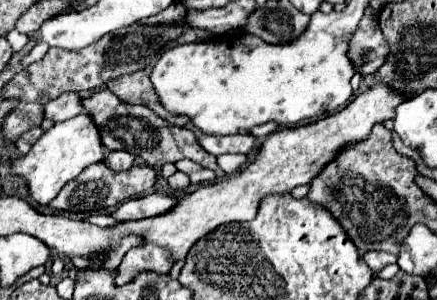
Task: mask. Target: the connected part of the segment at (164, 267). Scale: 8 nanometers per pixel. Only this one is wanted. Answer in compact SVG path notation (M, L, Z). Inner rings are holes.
M137 246L131 248L123 262L115 270L115 282L129 284L133 276L139 272L155 272L155 274L169 274L173 260L167 250L159 246Z

